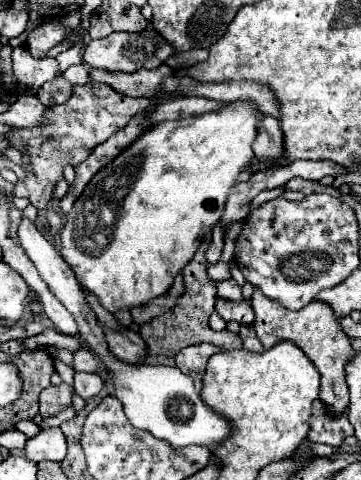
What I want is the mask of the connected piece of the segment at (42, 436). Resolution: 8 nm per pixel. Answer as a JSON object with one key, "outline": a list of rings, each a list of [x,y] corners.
{"outline":[[[59,428],[41,430],[35,438],[27,440],[25,444],[25,456],[31,462],[41,462],[41,460],[61,462],[65,458],[65,452],[67,452],[67,444]]]}

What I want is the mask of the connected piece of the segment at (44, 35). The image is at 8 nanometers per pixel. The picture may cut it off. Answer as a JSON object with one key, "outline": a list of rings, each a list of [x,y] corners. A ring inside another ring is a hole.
{"outline":[[[59,22],[39,24],[33,32],[29,32],[27,50],[35,58],[45,58],[45,54],[63,40],[63,36],[65,36],[65,28]]]}

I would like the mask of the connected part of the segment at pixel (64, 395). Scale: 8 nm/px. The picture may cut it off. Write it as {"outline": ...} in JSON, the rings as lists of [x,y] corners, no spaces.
{"outline":[[[67,384],[49,386],[47,390],[41,392],[41,398],[39,398],[39,414],[43,418],[55,416],[63,408],[71,406],[71,400],[73,400],[73,388],[71,386],[67,386]]]}

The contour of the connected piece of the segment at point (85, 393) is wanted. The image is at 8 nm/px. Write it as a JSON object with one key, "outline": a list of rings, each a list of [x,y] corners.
{"outline":[[[77,372],[75,374],[75,384],[73,384],[73,388],[75,388],[75,392],[83,398],[83,400],[91,400],[91,398],[95,398],[101,390],[103,390],[103,380],[101,380],[101,376],[99,374],[81,374],[81,372]]]}

